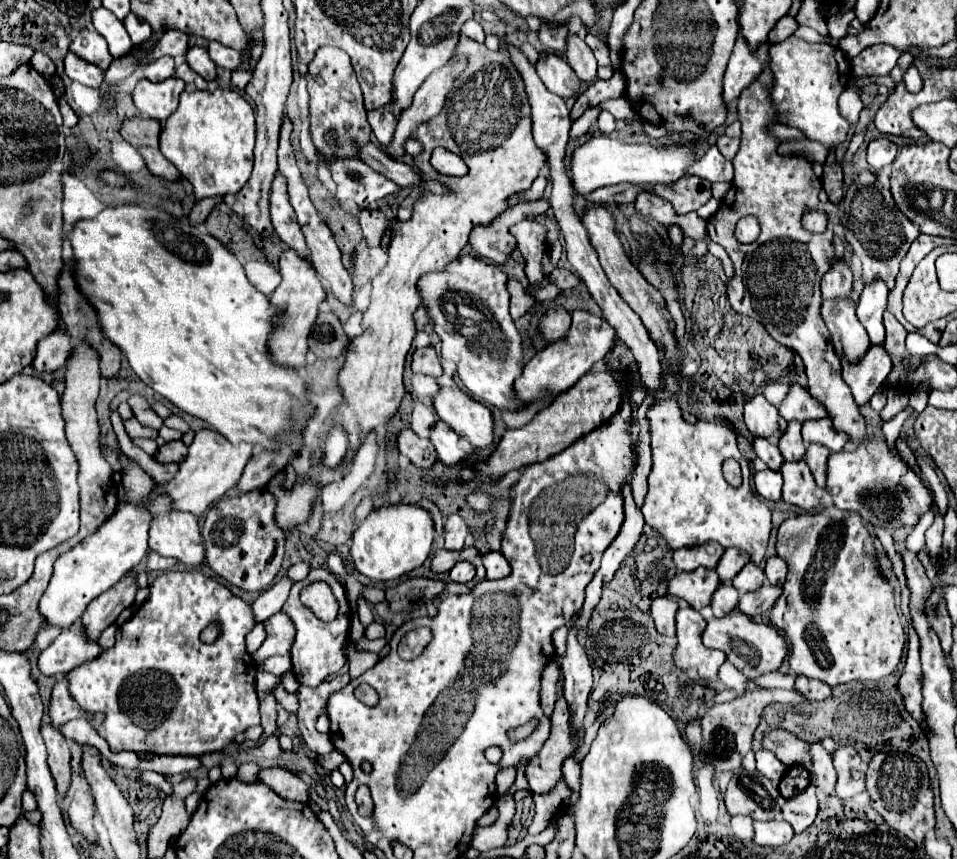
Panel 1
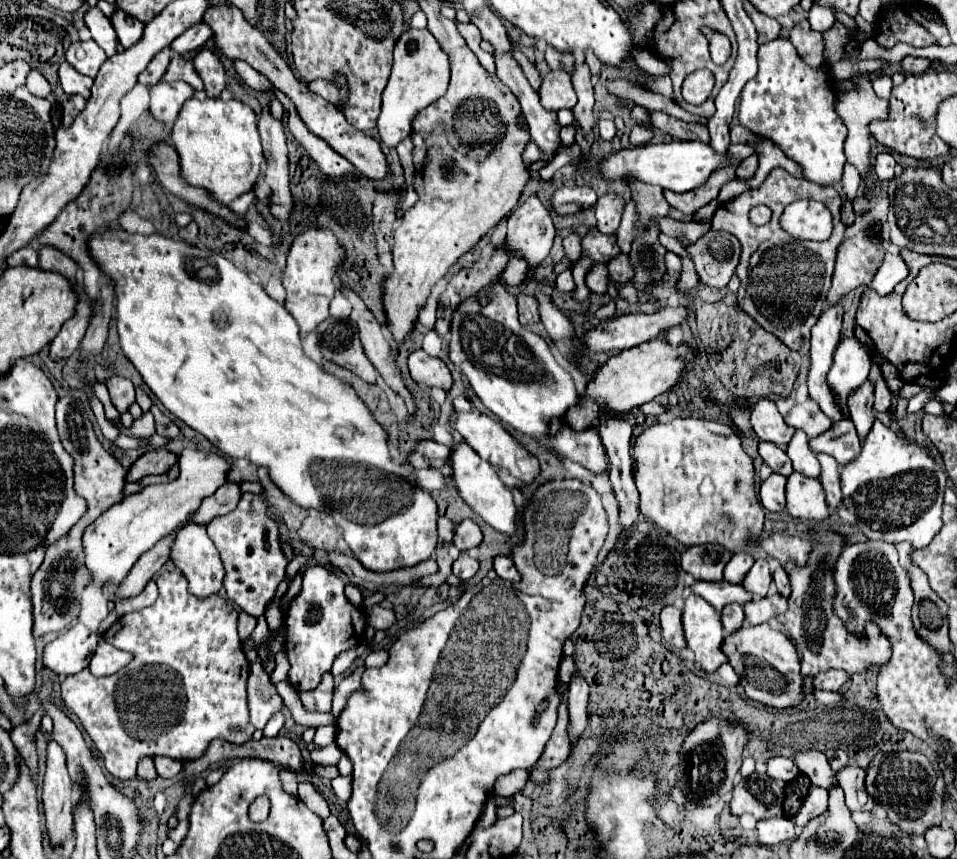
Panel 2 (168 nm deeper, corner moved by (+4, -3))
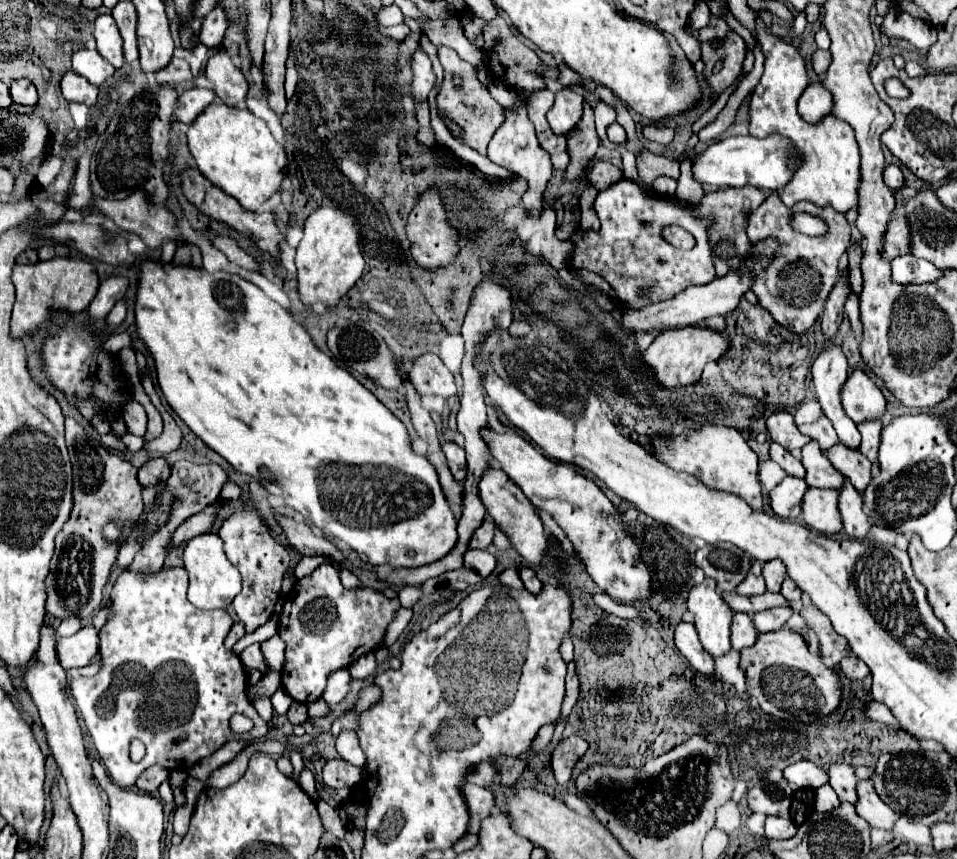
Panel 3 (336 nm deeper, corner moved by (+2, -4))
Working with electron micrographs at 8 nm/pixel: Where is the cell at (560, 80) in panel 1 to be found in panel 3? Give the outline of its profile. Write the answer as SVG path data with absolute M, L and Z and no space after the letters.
M564 88L556 94L554 106L548 112L548 124L556 134L564 134L570 132L572 128L576 128L578 120L582 118L582 102L584 98L576 92L572 92L570 88Z

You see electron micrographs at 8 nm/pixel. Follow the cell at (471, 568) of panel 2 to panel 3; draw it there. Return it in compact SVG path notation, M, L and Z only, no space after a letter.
M468 550L464 554L464 566L476 570L482 578L486 578L496 566L496 558L486 550Z

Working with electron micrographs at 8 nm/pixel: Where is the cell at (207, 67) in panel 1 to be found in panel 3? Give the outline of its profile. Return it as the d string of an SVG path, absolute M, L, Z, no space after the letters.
M218 52L208 60L204 74L212 82L216 98L224 104L236 106L244 100L248 92L248 82L224 52Z

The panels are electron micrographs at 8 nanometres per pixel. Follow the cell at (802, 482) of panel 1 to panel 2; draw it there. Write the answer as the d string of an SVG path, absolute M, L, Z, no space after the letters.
M794 471L788 477L786 499L788 499L786 509L796 519L824 521L828 517L828 505L824 499L824 489L820 487L818 479L810 479L810 477Z

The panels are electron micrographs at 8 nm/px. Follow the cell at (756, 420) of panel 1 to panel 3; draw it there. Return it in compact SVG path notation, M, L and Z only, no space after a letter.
M774 412L766 420L766 428L770 432L770 438L784 446L788 452L800 452L800 448L810 440L796 428L790 412Z

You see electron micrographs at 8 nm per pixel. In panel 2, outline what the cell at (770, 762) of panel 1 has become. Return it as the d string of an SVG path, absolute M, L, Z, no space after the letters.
M772 757L768 761L768 775L776 781L792 781L800 775L800 769L796 769L796 763L786 757Z

